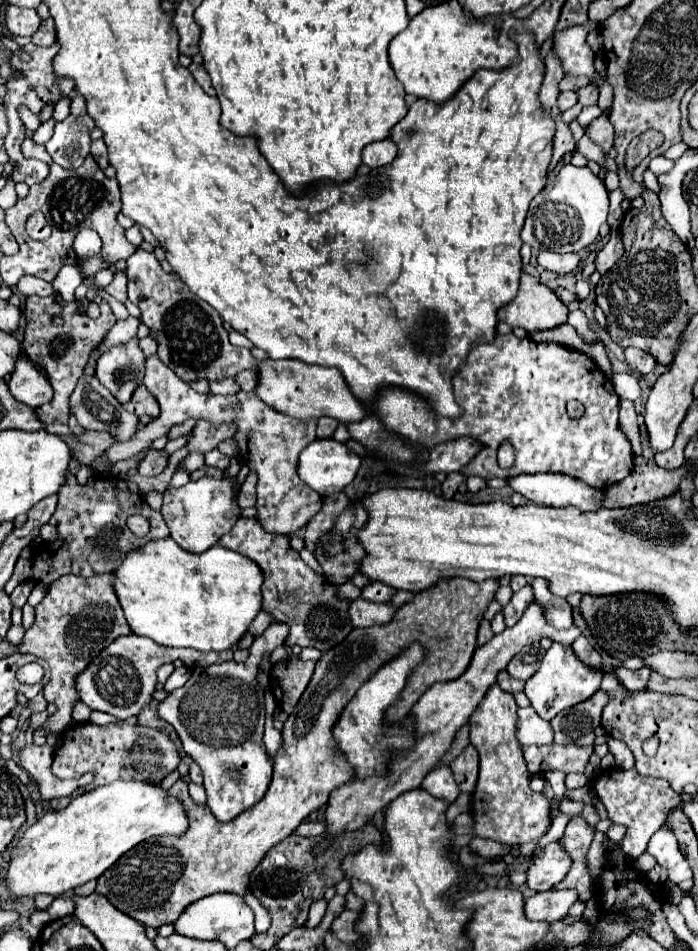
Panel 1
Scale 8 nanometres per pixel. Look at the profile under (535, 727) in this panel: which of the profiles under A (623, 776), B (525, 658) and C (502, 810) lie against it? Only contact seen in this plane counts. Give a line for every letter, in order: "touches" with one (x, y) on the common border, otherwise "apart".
A: apart
B: apart
C: touches (517, 728)

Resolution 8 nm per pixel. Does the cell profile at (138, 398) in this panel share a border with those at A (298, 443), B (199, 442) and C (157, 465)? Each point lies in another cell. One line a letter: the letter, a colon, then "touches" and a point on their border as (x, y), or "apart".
A: touches (154, 397)
B: apart
C: apart

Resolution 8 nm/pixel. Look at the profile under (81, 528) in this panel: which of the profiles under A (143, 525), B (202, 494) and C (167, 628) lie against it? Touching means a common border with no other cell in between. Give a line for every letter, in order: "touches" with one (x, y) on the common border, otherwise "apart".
A: touches (132, 530)
B: touches (166, 523)
C: touches (138, 548)

